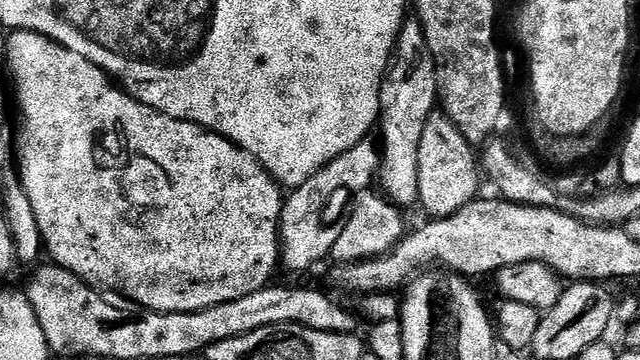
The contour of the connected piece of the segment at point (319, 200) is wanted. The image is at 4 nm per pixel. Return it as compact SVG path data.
M374 140L362 141L357 147L345 151L337 159L333 159L317 175L300 185L298 189L290 190L289 196L283 203L283 214L279 220L279 244L281 246L281 265L285 270L292 269L295 273L303 273L311 269L322 257L331 257L331 248L343 230L344 218L327 217L335 197L342 193L354 195L364 193L372 188L379 171L381 149Z

